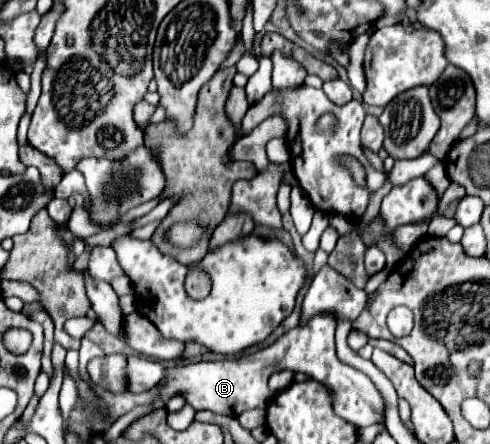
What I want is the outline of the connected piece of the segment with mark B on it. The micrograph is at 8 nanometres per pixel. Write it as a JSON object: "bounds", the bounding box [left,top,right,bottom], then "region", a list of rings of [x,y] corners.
{"bounds":[151,313,385,427],"region":[[[317,313],[317,317],[311,317],[307,323],[297,325],[289,329],[285,335],[281,335],[273,345],[243,355],[239,359],[225,359],[225,361],[199,361],[183,367],[165,369],[165,377],[159,387],[159,395],[151,401],[151,411],[165,409],[167,401],[175,395],[181,395],[185,403],[189,403],[195,411],[209,409],[213,413],[237,417],[243,411],[265,407],[271,399],[267,381],[269,375],[281,369],[291,369],[295,373],[307,373],[309,377],[321,381],[323,385],[329,385],[329,391],[333,393],[333,411],[353,423],[355,427],[367,427],[377,423],[385,423],[385,399],[375,387],[375,383],[361,373],[359,369],[347,367],[341,363],[335,355],[335,323],[337,317],[333,313]]]}

